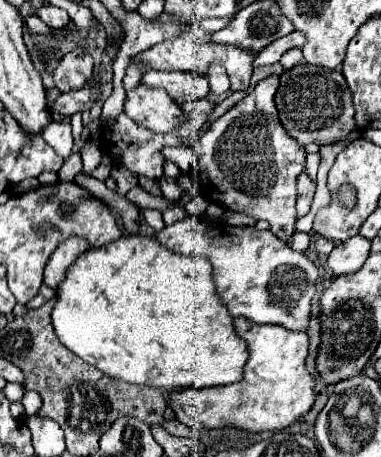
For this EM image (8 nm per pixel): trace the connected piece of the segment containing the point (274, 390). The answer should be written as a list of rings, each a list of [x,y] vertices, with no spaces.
[[[235,318],[235,330],[249,346],[243,380],[215,388],[179,390],[167,398],[167,404],[190,428],[235,428],[255,434],[285,430],[307,414],[315,402],[315,378],[305,366],[309,338],[305,332],[289,332],[273,324],[255,324],[247,318]]]

